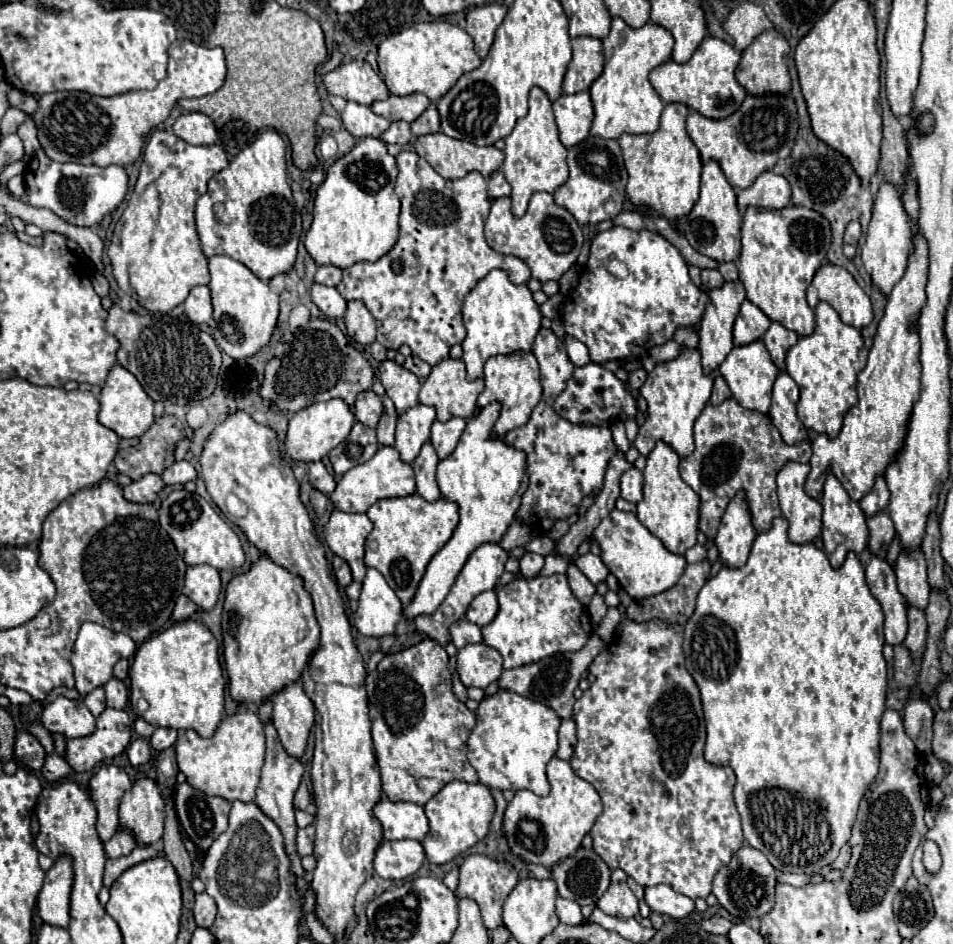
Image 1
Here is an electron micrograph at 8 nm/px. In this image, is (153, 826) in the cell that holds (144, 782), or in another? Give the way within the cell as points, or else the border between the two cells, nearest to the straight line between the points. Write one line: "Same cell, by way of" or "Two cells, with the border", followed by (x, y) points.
Same cell, by way of (152, 803)

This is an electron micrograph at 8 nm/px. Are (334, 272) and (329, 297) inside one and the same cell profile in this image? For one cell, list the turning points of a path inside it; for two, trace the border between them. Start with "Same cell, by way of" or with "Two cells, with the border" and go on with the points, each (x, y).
Two cells, with the border (315, 282), (328, 286), (336, 286)

